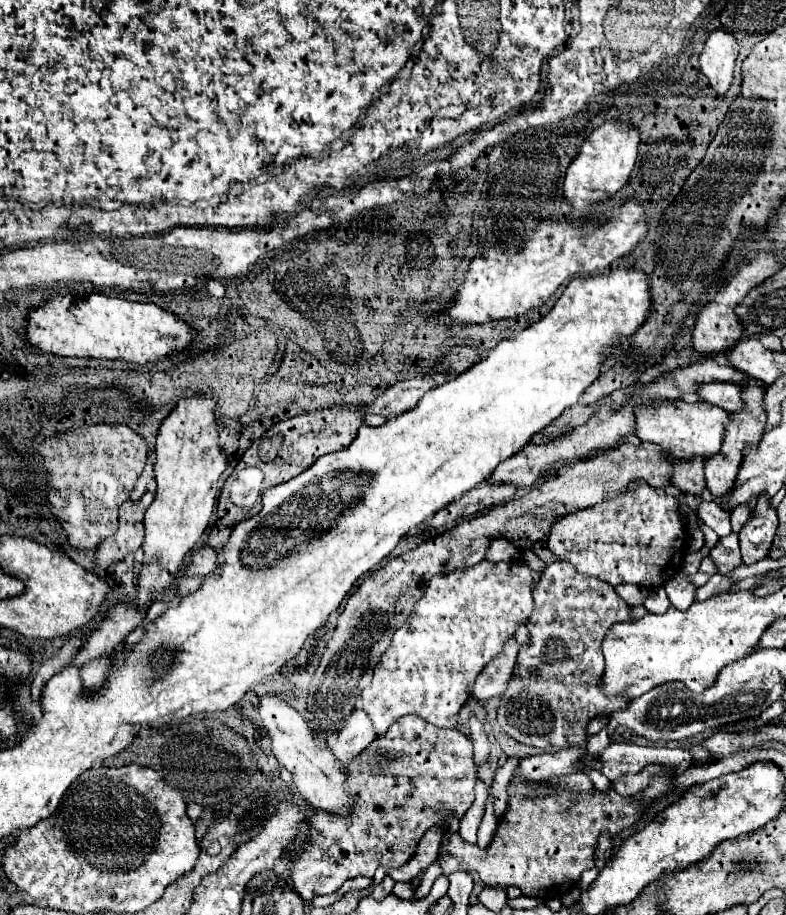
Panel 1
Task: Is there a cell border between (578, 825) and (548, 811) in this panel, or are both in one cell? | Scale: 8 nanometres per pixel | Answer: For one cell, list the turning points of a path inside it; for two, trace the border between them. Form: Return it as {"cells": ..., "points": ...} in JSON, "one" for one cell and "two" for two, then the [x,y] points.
{"cells":"one","points":[[561,823]]}

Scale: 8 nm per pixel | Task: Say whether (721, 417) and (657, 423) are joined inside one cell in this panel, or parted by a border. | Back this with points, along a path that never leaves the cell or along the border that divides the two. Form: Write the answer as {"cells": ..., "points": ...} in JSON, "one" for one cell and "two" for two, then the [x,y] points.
{"cells":"one","points":[[689,414]]}

